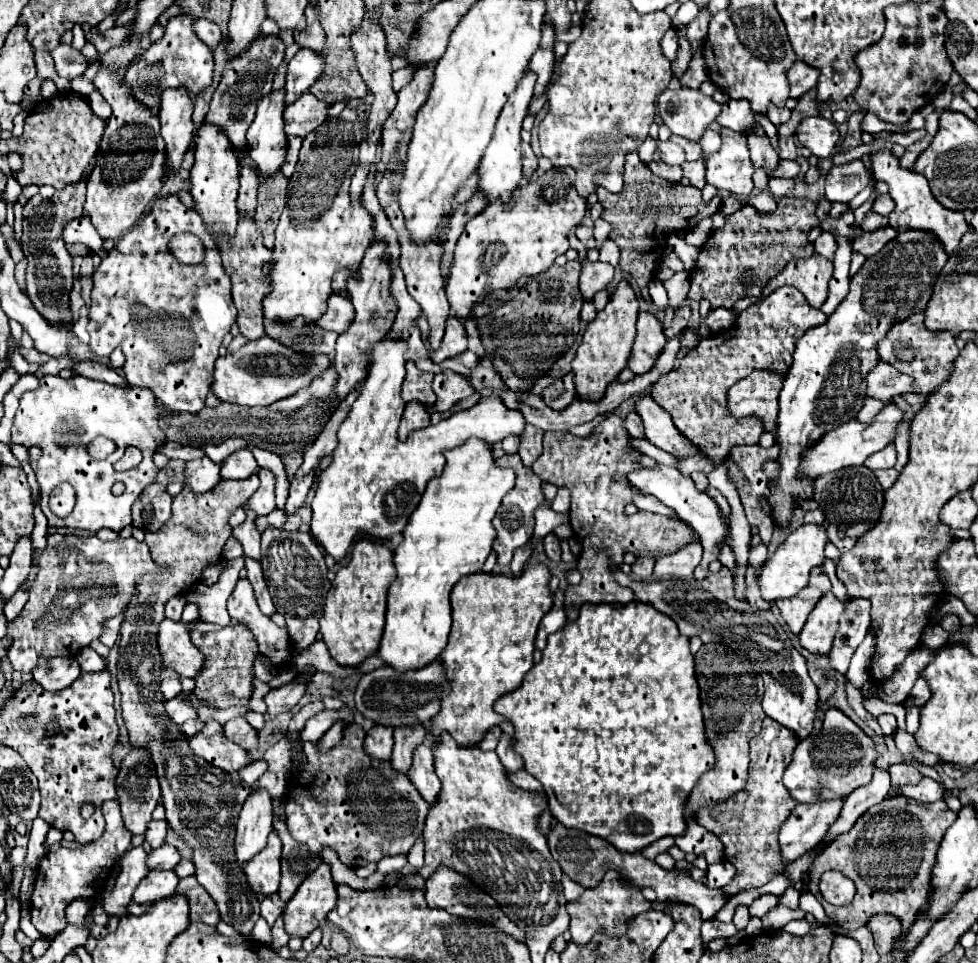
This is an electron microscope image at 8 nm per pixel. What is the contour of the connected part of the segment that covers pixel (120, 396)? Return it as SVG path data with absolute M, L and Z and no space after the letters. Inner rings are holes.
M45 375L39 389L23 393L11 433L13 443L21 443L25 447L37 445L43 451L43 457L39 461L31 461L31 467L41 487L41 509L47 515L49 525L79 527L87 531L97 531L101 527L121 531L123 527L131 525L131 505L135 503L141 489L153 483L157 473L157 467L153 465L153 453L165 441L165 433L157 427L159 415L161 413L155 407L155 395L149 389L131 385L121 389L77 375L71 379ZM97 435L113 439L117 445L117 451L105 461L95 461L85 451L85 445ZM127 445L137 447L143 453L143 461L129 471L117 473L113 463L123 457ZM115 481L125 483L125 491L121 495L111 493ZM59 483L73 485L77 495L75 509L65 519L55 517L49 509L49 493Z

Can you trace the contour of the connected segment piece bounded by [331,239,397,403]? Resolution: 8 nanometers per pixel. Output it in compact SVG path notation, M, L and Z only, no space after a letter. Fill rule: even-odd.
M383 239L373 241L373 245L367 249L357 273L359 273L359 279L351 277L347 283L349 299L355 307L355 319L353 319L351 327L339 335L337 355L331 363L331 367L337 371L337 383L333 389L337 403L341 403L355 389L355 385L359 385L365 379L365 363L367 363L365 349L369 349L369 345L373 341L377 341L377 337L381 337L381 333L385 333L385 329L389 329L389 325L393 323L395 313L397 313L397 303L389 293L391 271L389 271L389 257L385 253Z

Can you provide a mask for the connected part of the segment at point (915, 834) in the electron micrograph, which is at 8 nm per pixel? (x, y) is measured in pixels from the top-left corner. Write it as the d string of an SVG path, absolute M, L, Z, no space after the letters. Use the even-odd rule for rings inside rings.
M909 797L883 799L879 805L865 811L857 819L857 823L851 827L851 831L839 835L815 859L813 869L811 869L809 891L819 899L827 917L831 921L835 921L843 931L855 931L855 929L867 925L867 921L873 913L893 913L893 915L897 915L903 923L903 931L905 931L913 923L915 915L923 907L927 907L927 895L929 895L929 889L931 889L929 877L931 877L931 869L935 865L935 855L937 855L937 849L939 849L939 843L941 843L941 837L943 837L945 829L955 821L955 817L957 817L957 813L953 813L943 799L937 801L937 803L919 803L919 801L913 801ZM825 871L843 871L845 877L855 881L857 895L849 905L835 907L835 905L831 905L823 899L823 895L819 891L819 879Z

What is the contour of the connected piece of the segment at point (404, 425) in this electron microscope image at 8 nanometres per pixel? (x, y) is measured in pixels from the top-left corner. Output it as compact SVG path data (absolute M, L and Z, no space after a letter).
M409 401L405 405L405 413L401 419L401 427L399 427L399 437L407 439L407 435L415 429L423 429L431 423L429 411L425 409L425 405L421 405L419 401Z

